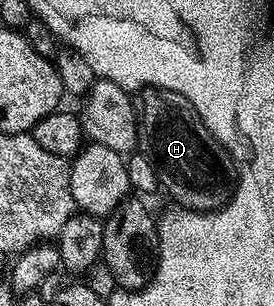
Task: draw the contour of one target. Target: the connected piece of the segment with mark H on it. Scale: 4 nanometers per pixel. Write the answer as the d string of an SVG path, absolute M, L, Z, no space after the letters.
M145 87L140 91L136 99L136 110L138 113L138 146L137 150L144 156L148 162L154 166L155 173L161 183L161 190L167 191L174 198L173 202L179 207L187 207L189 211L216 211L223 207L225 203L229 203L236 184L236 170L233 157L223 147L222 142L215 137L212 132L204 125L204 121L196 113L196 109L188 101L188 97L184 97L180 93L172 93L168 89L160 89L159 87Z

